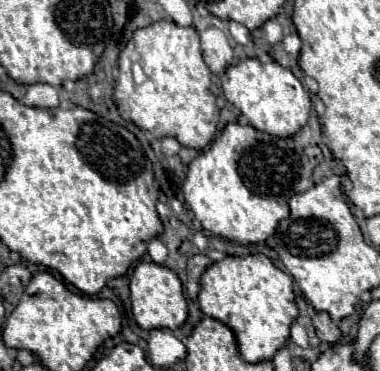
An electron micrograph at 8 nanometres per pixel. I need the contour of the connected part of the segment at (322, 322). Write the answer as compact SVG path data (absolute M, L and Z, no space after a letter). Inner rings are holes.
M318 312L318 314L312 318L312 322L314 322L314 328L316 328L316 336L318 336L322 342L334 344L334 342L340 340L342 334L340 334L338 326L330 320L330 316L328 316L326 312Z

